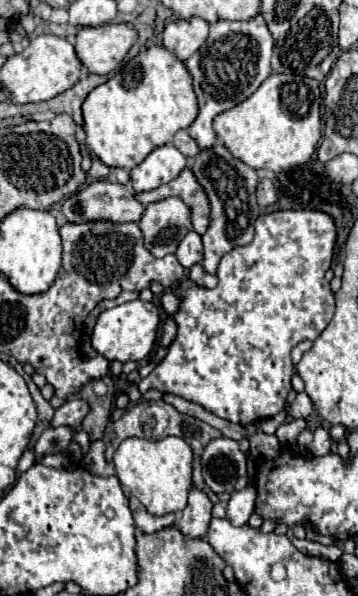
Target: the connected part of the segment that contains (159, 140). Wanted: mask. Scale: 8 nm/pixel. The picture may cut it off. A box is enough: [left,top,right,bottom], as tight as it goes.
[82,47,198,171]

